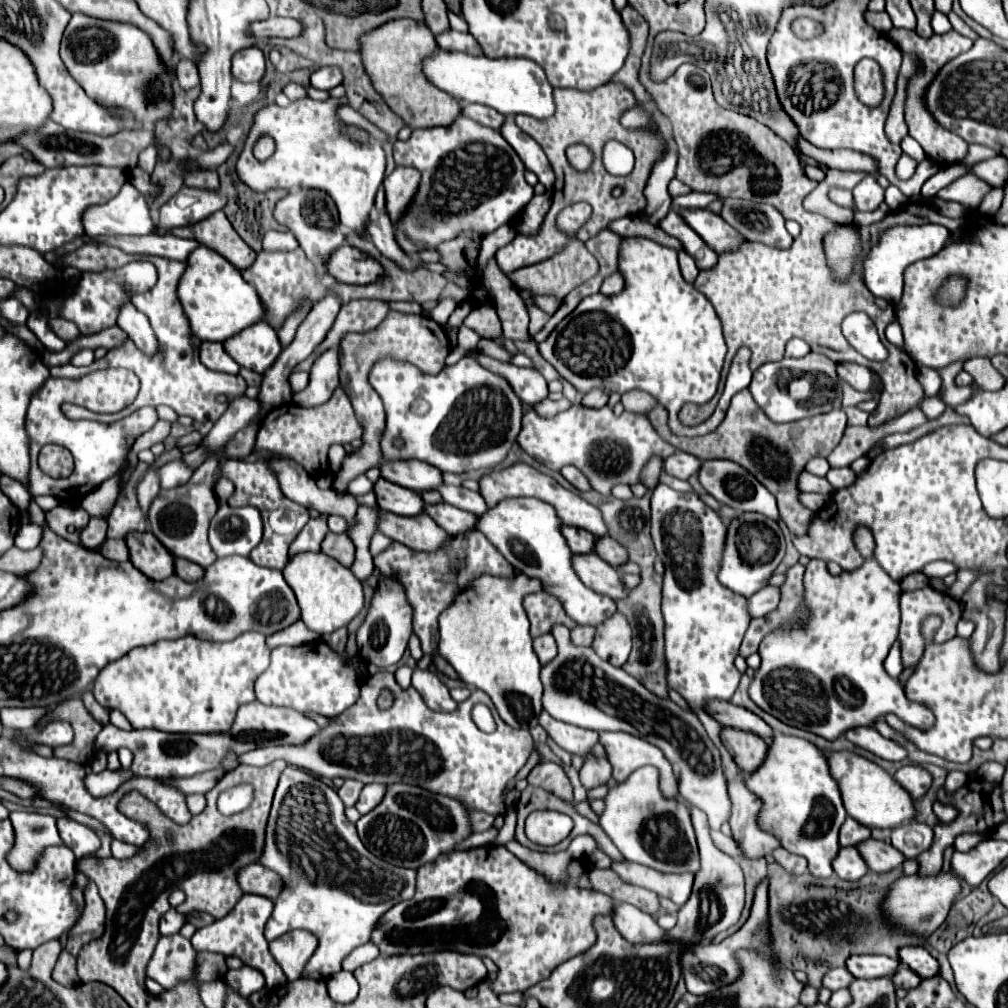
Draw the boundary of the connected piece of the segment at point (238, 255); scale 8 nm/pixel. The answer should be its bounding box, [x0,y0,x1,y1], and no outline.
[172,210,256,272]

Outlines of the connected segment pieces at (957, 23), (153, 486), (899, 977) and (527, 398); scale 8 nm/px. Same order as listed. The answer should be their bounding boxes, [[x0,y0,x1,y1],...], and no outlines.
[[948,12,978,40],[138,468,160,514],[892,964,920,990],[466,350,548,406]]

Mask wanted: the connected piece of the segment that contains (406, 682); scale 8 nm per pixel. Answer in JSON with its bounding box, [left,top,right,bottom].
[395,666,413,689]

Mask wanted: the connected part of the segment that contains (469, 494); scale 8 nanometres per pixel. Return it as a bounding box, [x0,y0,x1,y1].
[438,484,488,516]

